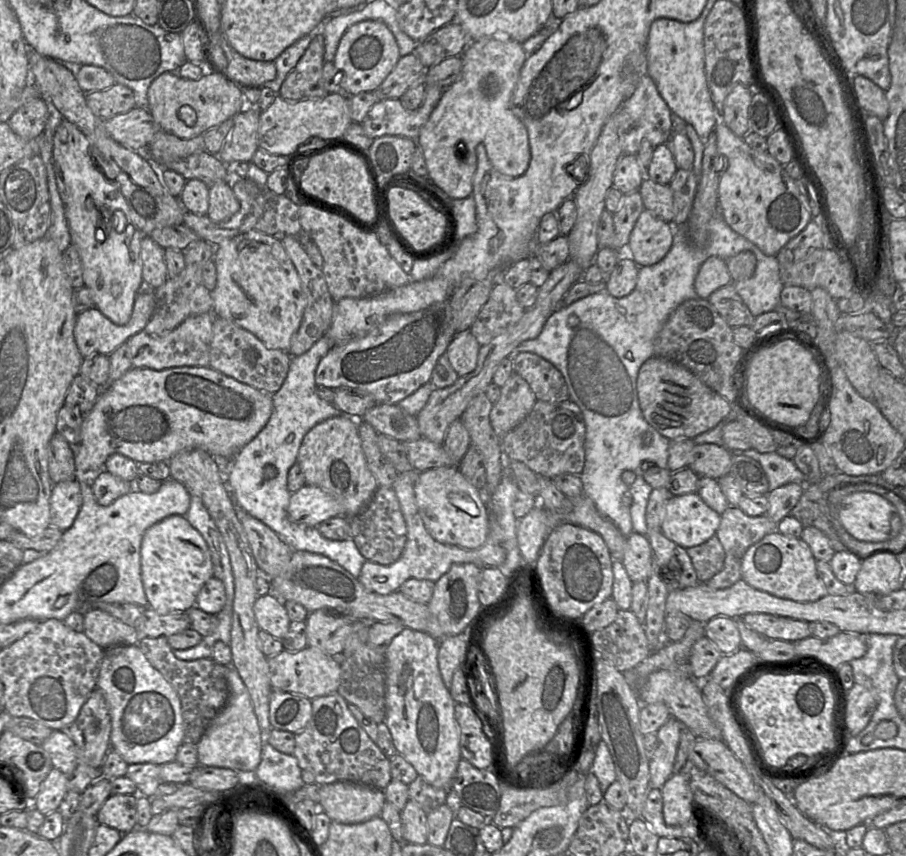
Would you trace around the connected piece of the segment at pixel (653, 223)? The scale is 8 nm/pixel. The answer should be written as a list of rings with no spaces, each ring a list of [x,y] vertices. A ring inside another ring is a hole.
[[[644,209],[635,223],[623,254],[628,254],[638,266],[650,266],[665,257],[673,241],[674,227]]]

